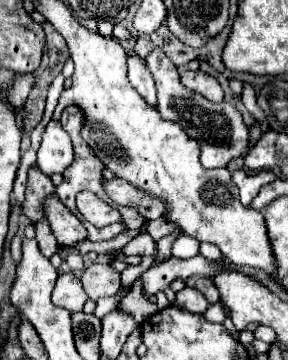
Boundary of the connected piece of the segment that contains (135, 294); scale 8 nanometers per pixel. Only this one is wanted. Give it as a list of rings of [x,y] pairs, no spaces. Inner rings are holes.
[[[138,278],[134,284],[132,284],[132,290],[128,292],[128,296],[124,298],[124,308],[128,308],[128,312],[132,312],[132,316],[142,324],[144,318],[152,316],[154,312],[158,312],[158,306],[154,304],[154,300],[146,298],[144,294],[144,282],[142,278]]]

